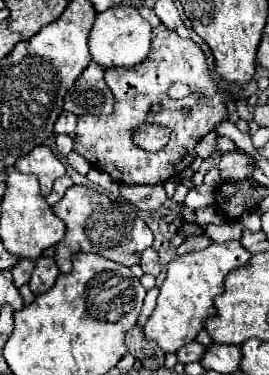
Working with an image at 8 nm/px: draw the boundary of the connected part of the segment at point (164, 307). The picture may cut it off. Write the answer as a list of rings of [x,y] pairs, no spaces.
[[[215,242],[205,250],[175,256],[167,264],[167,278],[161,286],[157,308],[145,324],[145,336],[155,340],[165,352],[177,352],[181,346],[195,340],[205,328],[205,320],[215,316],[213,298],[223,292],[225,276],[237,266],[243,266],[249,258],[251,254],[241,246],[241,242]]]

